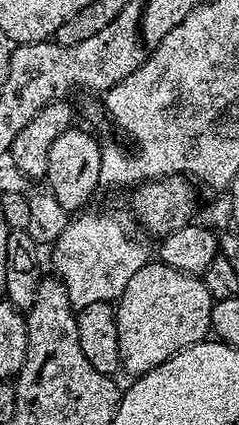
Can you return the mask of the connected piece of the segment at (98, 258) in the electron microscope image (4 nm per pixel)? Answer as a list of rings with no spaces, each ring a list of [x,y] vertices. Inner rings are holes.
[[[89,212],[74,216],[63,235],[51,246],[56,276],[61,278],[63,287],[67,287],[74,310],[87,307],[87,303],[116,302],[127,283],[131,283],[131,275],[150,260],[148,251],[129,237],[119,218],[109,213]]]

